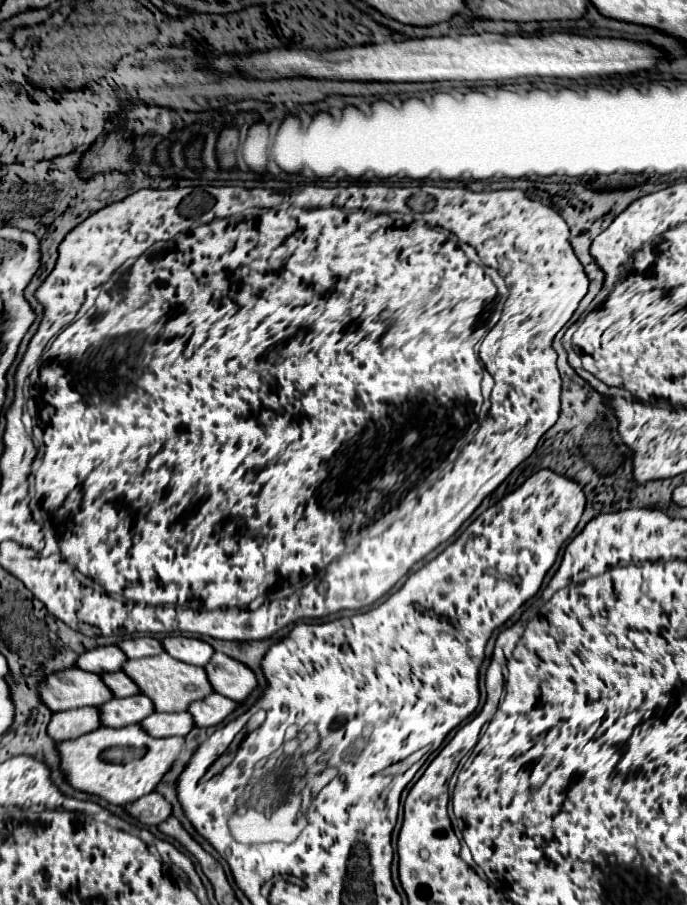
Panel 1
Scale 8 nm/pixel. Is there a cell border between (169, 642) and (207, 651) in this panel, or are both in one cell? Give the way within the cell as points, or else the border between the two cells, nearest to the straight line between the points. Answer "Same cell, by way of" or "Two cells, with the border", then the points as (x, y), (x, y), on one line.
Same cell, by way of (187, 651)

